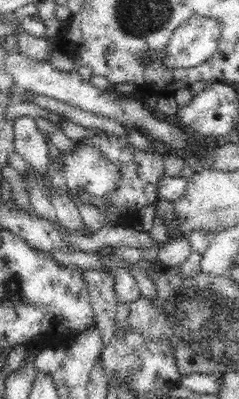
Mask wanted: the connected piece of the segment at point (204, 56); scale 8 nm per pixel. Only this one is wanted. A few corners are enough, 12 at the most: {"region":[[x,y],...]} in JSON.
{"region":[[187,19],[162,56],[165,68],[194,68],[218,50],[221,24]]}

